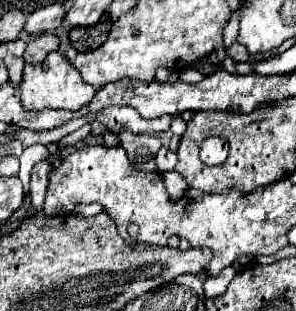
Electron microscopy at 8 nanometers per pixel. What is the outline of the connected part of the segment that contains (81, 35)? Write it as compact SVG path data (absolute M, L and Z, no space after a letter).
M103 17L93 27L77 27L77 29L71 29L69 39L71 39L71 43L73 43L73 47L77 51L89 51L89 49L99 47L107 39L109 27L111 27L109 17Z

